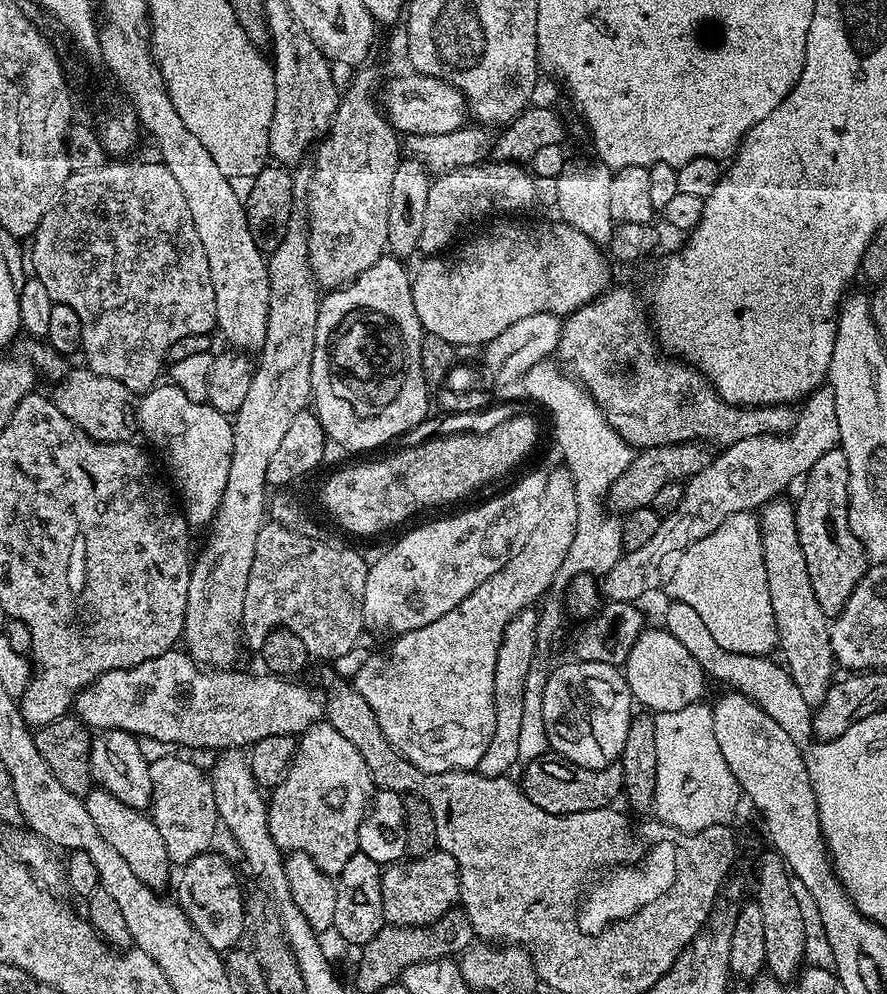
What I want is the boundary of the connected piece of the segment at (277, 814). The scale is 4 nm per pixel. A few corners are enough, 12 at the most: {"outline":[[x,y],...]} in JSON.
{"outline":[[329,722],[299,737],[270,796],[281,850],[339,874],[374,795]]}

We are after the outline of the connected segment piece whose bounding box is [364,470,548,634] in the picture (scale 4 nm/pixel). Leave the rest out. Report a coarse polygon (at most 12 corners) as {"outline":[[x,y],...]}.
{"outline":[[548,472],[412,528],[368,565],[364,619],[438,622],[538,526]]}

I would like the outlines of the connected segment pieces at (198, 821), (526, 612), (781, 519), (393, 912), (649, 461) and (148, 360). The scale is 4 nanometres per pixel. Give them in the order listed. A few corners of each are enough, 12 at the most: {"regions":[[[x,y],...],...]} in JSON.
{"regions":[[[172,756],[151,761],[150,815],[168,860],[213,847],[212,781]],[[535,607],[504,631],[496,655],[496,725],[483,776],[518,764],[526,674],[538,651]],[[793,501],[758,512],[778,648],[814,710],[834,683]],[[439,848],[380,874],[385,921],[433,924],[462,869]],[[703,442],[654,446],[633,455],[612,483],[607,507],[649,507],[660,485],[706,470]],[[163,162],[73,171],[30,268],[134,394],[217,327]]]}

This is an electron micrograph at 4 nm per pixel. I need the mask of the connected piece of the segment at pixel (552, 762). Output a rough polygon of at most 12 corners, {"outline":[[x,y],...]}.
{"outline":[[559,754],[527,761],[522,787],[550,814],[610,808],[619,762],[587,768]]}

